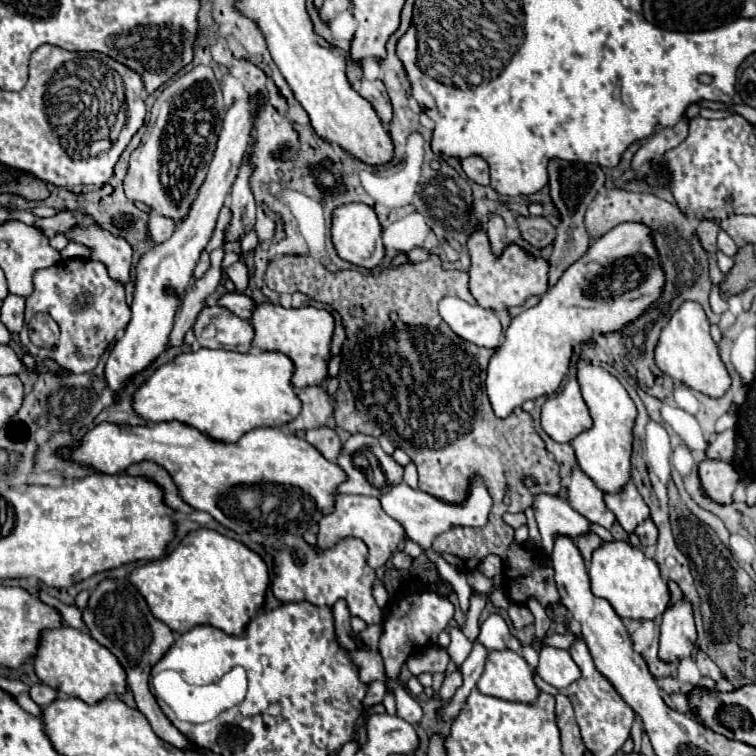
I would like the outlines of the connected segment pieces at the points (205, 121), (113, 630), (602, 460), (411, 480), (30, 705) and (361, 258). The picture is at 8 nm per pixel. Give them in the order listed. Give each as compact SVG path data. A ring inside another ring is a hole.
M197 66L167 86L155 100L147 130L131 154L123 180L125 196L173 222L181 222L207 176L225 112L227 104L221 94L221 84L209 66Z
M105 578L103 582L99 582L99 586L91 592L89 604L85 608L93 618L83 618L83 622L87 624L91 636L103 644L105 648L109 648L117 660L121 662L121 666L127 670L127 682L133 690L135 696L135 704L137 708L145 714L145 718L149 720L151 728L155 730L155 734L177 746L177 748L191 748L187 738L169 722L169 718L161 712L151 688L149 688L149 678L151 678L151 668L165 656L165 652L171 648L171 644L175 642L173 630L169 626L165 626L161 620L157 620L145 598L133 588L133 584L129 580L117 582L113 578Z
M579 360L577 380L581 384L583 398L593 418L593 428L589 432L579 434L571 442L577 456L577 464L595 482L599 490L603 490L605 494L619 494L631 480L631 444L633 426L637 418L635 402L629 398L621 382L601 366L593 366L589 362Z
M412 461L404 468L404 482L413 489L418 488L417 469Z
M23 692L23 694L19 694L17 698L19 698L19 700L17 700L17 702L19 702L19 706L21 706L25 712L29 712L29 714L31 714L31 716L35 716L35 718L41 718L43 710L41 710L41 708L39 708L39 706L37 706L37 704L35 704L35 702L25 694L25 692Z
M345 204L333 212L333 228L331 228L333 244L339 256L355 266L373 270L383 262L385 246L383 246L381 234L383 234L383 228L379 224L379 218L375 210L367 204Z

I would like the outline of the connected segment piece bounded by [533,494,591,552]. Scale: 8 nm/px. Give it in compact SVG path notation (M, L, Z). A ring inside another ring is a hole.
M549 494L537 496L533 510L541 532L541 546L545 552L551 552L559 536L577 540L579 536L585 536L591 532L589 520L579 512L575 512L569 506L569 502L561 500L559 496L549 496Z

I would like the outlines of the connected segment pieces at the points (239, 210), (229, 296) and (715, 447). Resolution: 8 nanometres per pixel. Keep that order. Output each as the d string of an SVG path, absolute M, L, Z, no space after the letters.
M249 152L243 156L243 164L239 168L237 180L231 190L233 222L231 222L231 232L227 232L227 236L231 236L231 240L241 240L255 224L255 198L253 198L251 184L249 184L251 174L255 170L251 156L253 154L249 154Z
M227 292L223 298L217 300L217 304L223 304L225 308L229 308L233 314L237 314L243 320L251 320L253 310L257 308L257 302L241 292Z
M725 430L715 436L715 440L709 442L707 448L709 458L731 462L735 456L735 430Z

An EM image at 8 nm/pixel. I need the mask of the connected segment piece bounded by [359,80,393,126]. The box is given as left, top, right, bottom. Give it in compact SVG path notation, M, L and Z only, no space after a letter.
M363 80L363 86L361 86L359 94L373 104L373 108L377 110L383 126L385 126L385 124L391 124L393 106L391 106L391 100L389 100L389 96L387 96L385 84L383 84L381 80L373 80L373 82Z

